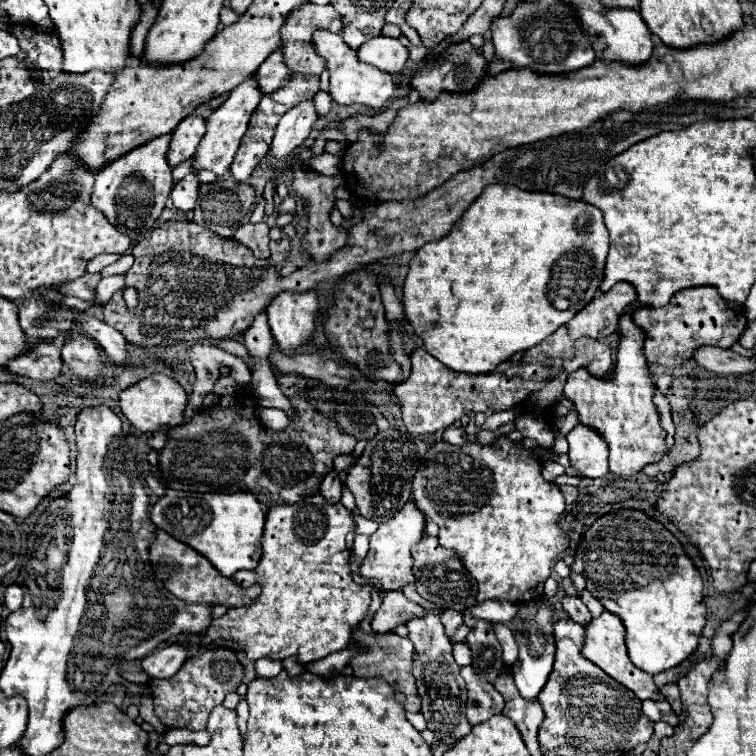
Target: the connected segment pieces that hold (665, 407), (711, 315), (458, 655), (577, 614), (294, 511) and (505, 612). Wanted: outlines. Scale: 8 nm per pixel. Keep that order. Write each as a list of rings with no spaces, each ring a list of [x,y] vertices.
[[[656,389],[653,402],[660,416],[661,426],[666,431],[666,446],[672,449],[674,447],[675,427],[672,421],[670,403],[667,398],[664,398],[660,389]]]
[[[714,287],[680,289],[680,293],[674,293],[668,305],[660,309],[638,305],[632,309],[632,321],[646,335],[644,339],[646,359],[650,363],[660,363],[664,367],[682,365],[684,361],[692,359],[696,349],[704,345],[714,345],[724,349],[732,347],[746,329],[744,307],[724,301]]]
[[[454,643],[454,661],[460,665],[460,667],[466,667],[470,665],[470,649],[466,647],[466,643]]]
[[[578,595],[564,597],[564,599],[562,599],[562,607],[564,607],[564,611],[568,613],[568,617],[570,617],[572,621],[582,623],[584,627],[586,627],[586,625],[590,623],[590,619],[592,619],[592,615],[590,615],[588,607],[582,603],[582,599],[580,599]]]
[[[320,493],[302,499],[294,505],[276,505],[266,515],[264,535],[262,535],[262,559],[252,571],[238,571],[232,579],[240,587],[250,587],[258,583],[262,587],[256,605],[244,609],[230,609],[222,617],[212,619],[206,635],[202,637],[202,647],[208,647],[216,639],[234,641],[250,659],[286,659],[298,657],[298,663],[306,665],[310,661],[322,659],[328,653],[342,651],[350,645],[352,629],[366,617],[370,607],[370,587],[360,587],[352,581],[350,571],[350,551],[346,545],[346,535],[354,531],[352,513],[342,503],[330,505]]]
[[[488,599],[482,605],[472,607],[472,615],[490,623],[508,623],[518,613],[518,605],[504,599]]]

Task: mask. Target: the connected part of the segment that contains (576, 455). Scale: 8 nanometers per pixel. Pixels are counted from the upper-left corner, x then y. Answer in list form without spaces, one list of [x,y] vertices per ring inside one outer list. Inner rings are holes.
[[[576,425],[566,439],[570,443],[570,465],[580,477],[598,479],[608,473],[608,447],[594,429]]]

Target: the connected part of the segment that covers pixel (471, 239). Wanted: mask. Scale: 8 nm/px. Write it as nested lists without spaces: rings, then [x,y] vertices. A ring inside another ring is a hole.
[[[488,185],[484,193],[472,203],[472,207],[456,221],[452,231],[444,235],[438,241],[432,241],[428,245],[422,245],[414,259],[410,261],[410,271],[404,281],[404,315],[406,321],[412,325],[414,335],[418,335],[424,343],[424,349],[436,357],[440,363],[444,363],[448,369],[456,373],[472,373],[472,375],[486,375],[492,373],[502,361],[510,359],[514,353],[530,349],[532,345],[538,345],[544,341],[548,335],[552,335],[560,325],[566,325],[584,305],[588,305],[598,291],[602,279],[604,279],[604,265],[606,265],[606,255],[608,255],[608,229],[604,225],[600,209],[594,205],[588,205],[584,201],[568,201],[566,197],[552,195],[552,193],[538,193],[538,191],[522,191],[512,185]],[[558,301],[564,301],[566,305],[558,305]]]

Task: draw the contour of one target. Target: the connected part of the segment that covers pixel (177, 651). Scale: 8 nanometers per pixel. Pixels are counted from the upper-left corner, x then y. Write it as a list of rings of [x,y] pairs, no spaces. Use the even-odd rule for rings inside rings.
[[[168,645],[152,651],[152,655],[142,661],[142,669],[150,679],[168,679],[184,665],[186,655],[188,651],[182,645]]]

